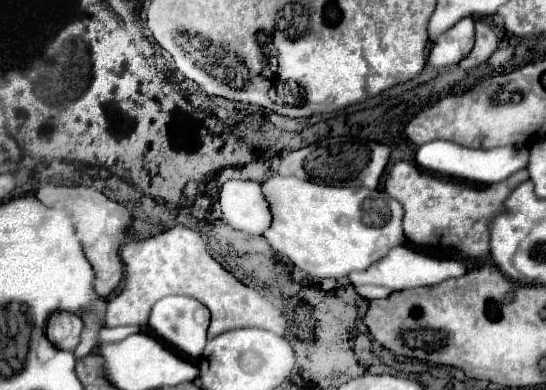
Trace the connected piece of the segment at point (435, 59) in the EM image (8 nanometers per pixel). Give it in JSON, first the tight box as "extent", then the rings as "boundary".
{"extent":[428,18,474,66],"boundary":[[[462,18],[450,30],[446,30],[434,44],[428,62],[432,66],[458,64],[474,46],[474,20]]]}

